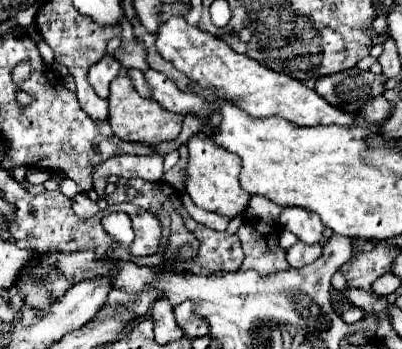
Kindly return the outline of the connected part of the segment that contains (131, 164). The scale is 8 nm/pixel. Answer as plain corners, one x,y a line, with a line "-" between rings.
117,155
113,159
107,159
101,163
101,167
93,167
93,189
99,195
99,199
105,197
104,190
107,185
107,177
117,175
123,179
141,177
145,181
161,181
163,177
163,157
161,155

